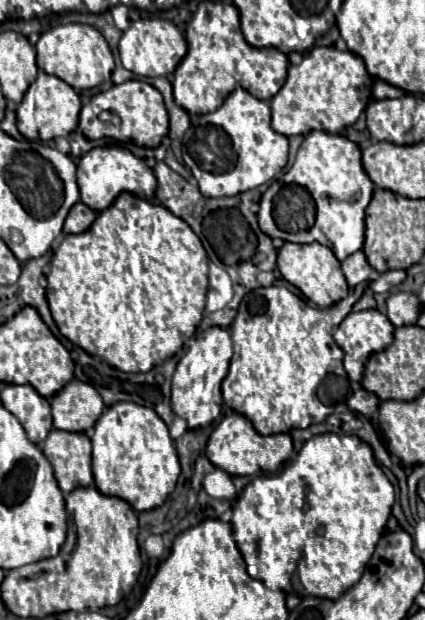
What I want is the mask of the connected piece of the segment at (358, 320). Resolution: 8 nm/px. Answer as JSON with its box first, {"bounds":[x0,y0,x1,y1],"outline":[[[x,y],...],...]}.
{"bounds":[339,309,395,381],"outline":[[[367,309],[359,313],[349,313],[341,321],[339,329],[339,333],[345,335],[345,341],[341,345],[345,353],[345,371],[351,381],[361,381],[363,367],[369,355],[391,345],[395,327],[377,309]]]}

